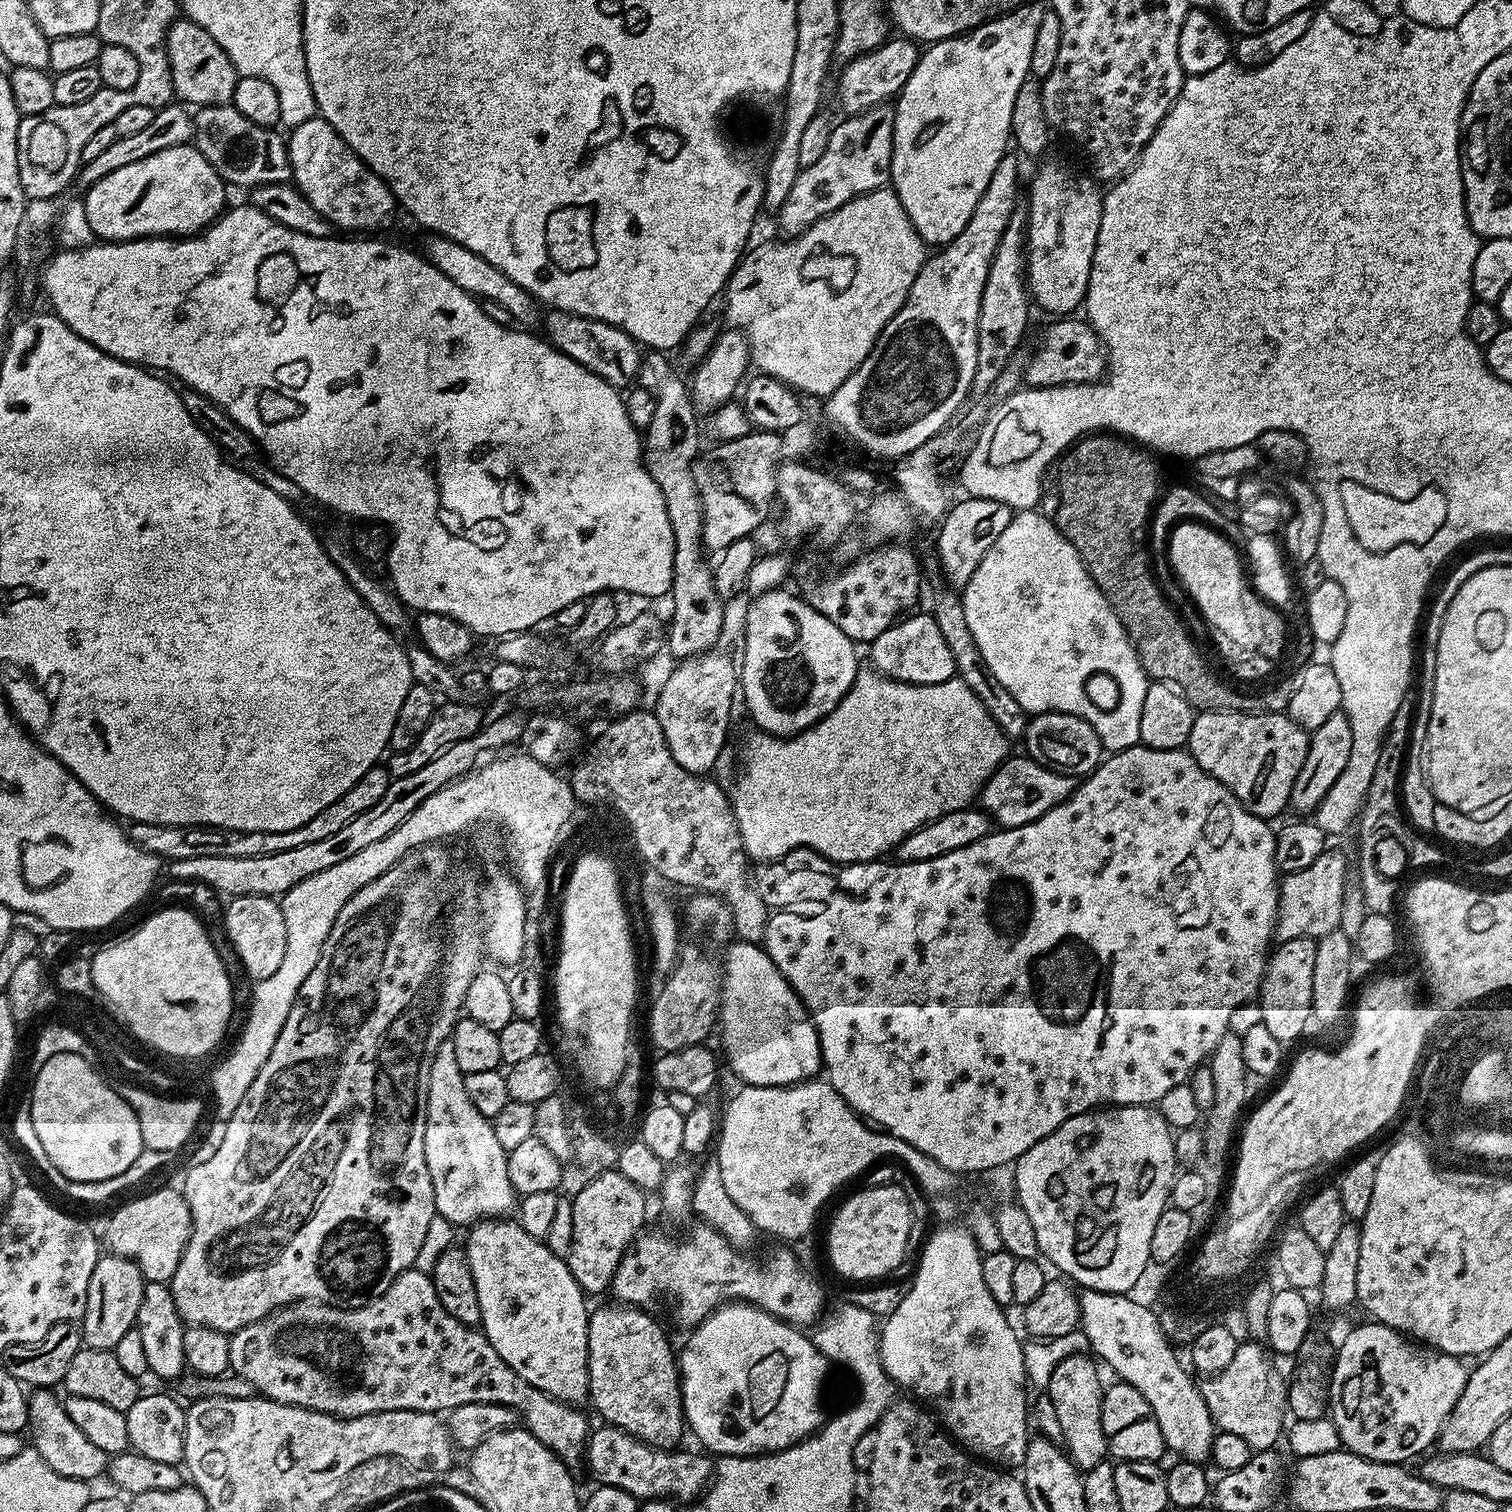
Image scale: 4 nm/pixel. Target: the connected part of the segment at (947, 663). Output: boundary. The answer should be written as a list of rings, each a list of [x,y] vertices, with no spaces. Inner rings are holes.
[[[927,611],[919,612],[905,615],[894,626],[890,626],[890,630],[882,630],[882,634],[872,640],[871,667],[880,675],[903,684],[934,686],[949,683],[956,676],[950,646],[946,643],[942,630],[938,630],[938,622],[934,622],[934,618]]]

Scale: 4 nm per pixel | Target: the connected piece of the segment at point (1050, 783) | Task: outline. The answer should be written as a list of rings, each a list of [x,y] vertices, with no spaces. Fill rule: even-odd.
[[[1027,755],[1015,756],[1005,760],[996,769],[996,773],[984,784],[978,797],[979,807],[987,812],[1000,828],[1017,828],[1042,818],[1042,814],[1068,799],[1068,795],[1077,785],[1073,777],[1056,773]]]

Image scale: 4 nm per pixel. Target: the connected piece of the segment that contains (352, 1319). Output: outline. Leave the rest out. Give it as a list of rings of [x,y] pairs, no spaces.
[[[415,1266],[398,1274],[386,1294],[369,1300],[361,1308],[297,1302],[256,1324],[239,1328],[230,1336],[230,1369],[261,1397],[345,1418],[390,1410],[447,1414],[463,1404],[478,1402],[510,1406],[518,1413],[523,1427],[568,1469],[576,1470],[586,1460],[590,1427],[581,1409],[554,1399],[514,1374],[479,1327],[463,1324],[446,1314],[446,1306],[438,1302],[431,1275]]]

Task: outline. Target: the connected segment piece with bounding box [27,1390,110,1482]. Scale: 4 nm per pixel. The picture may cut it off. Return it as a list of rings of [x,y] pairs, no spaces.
[[[36,1390],[28,1397],[27,1431],[32,1432],[31,1443],[36,1453],[60,1476],[85,1482],[92,1482],[95,1476],[103,1477],[108,1471],[109,1453],[98,1450],[98,1446],[74,1426],[73,1419],[64,1409],[64,1400],[56,1394],[52,1390]]]

